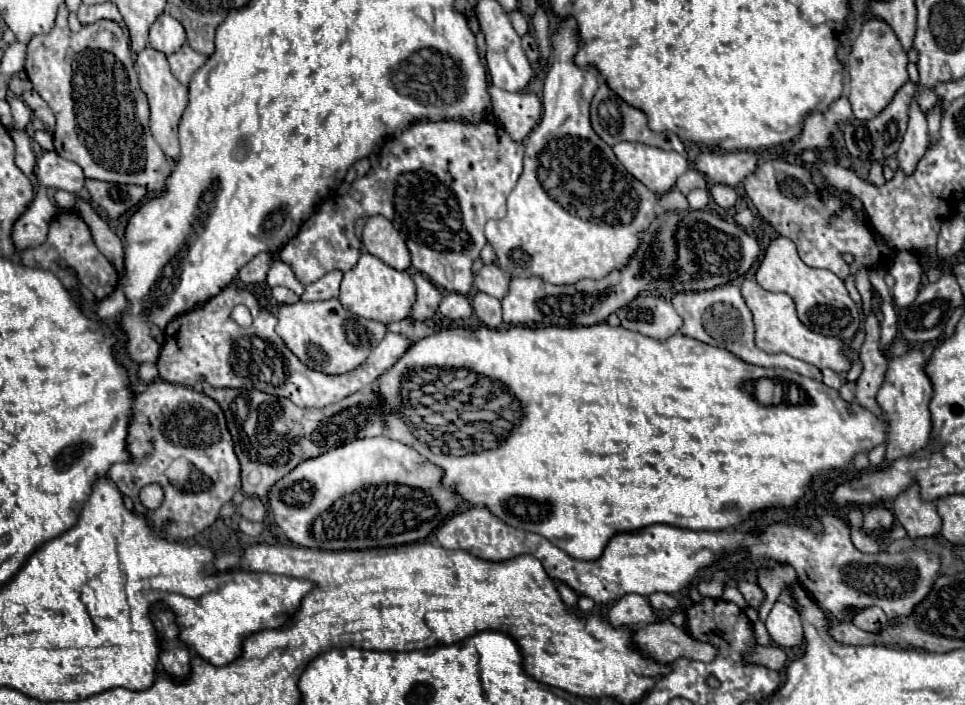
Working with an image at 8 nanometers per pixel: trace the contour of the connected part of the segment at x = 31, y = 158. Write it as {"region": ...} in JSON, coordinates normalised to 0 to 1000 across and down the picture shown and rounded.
{"region":[[[27,186],[9,187],[16,204],[16,233],[28,247],[34,250],[36,241],[36,218],[32,209],[32,199]]]}

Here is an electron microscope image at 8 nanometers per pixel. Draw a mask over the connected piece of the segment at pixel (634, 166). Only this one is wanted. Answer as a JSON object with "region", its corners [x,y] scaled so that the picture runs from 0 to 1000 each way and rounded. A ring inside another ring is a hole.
{"region":[[[641,201],[635,207],[639,227],[679,275],[693,272],[702,252],[714,238],[714,227],[702,216],[689,216],[660,201]]]}

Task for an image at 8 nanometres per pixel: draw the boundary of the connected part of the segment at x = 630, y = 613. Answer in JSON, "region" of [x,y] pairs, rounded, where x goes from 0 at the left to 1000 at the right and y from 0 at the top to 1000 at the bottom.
{"region":[[[650,843],[635,857],[629,879],[633,879],[633,885],[637,885],[637,891],[641,891],[641,885],[673,885],[673,882],[687,879],[687,875],[679,874],[679,868],[668,845]]]}

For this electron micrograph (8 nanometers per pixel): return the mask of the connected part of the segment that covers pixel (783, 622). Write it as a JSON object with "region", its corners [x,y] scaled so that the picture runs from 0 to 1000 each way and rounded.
{"region":[[[803,854],[797,877],[793,879],[795,896],[801,911],[811,919],[830,919],[832,916],[832,888],[824,862]]]}

